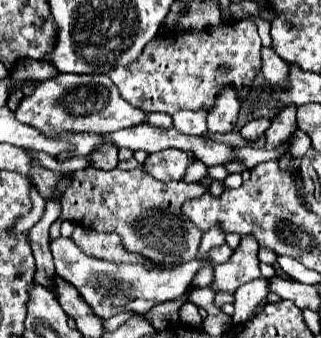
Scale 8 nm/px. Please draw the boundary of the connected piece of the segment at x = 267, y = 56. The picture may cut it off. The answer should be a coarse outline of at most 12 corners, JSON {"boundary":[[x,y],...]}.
{"boundary":[[262,47],[262,73],[270,85],[286,87],[288,63]]}

